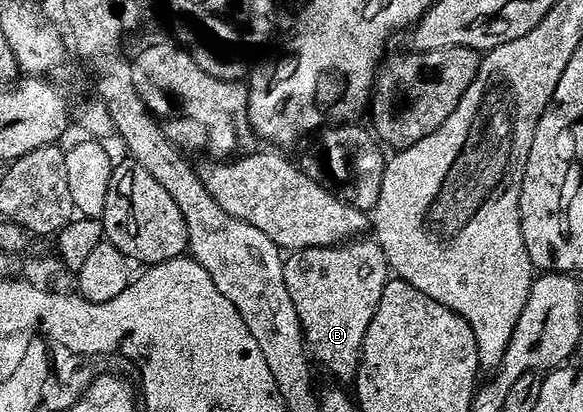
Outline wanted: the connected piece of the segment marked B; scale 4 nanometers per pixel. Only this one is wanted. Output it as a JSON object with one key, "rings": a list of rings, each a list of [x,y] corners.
{"rings":[[[352,239],[342,245],[305,247],[286,254],[283,270],[285,288],[289,290],[289,299],[293,299],[293,307],[297,307],[297,319],[303,328],[303,340],[307,343],[310,356],[318,364],[320,361],[337,380],[354,382],[365,331],[369,331],[369,323],[381,303],[381,291],[385,291],[385,283],[389,280],[389,266],[381,247],[373,239]]]}

